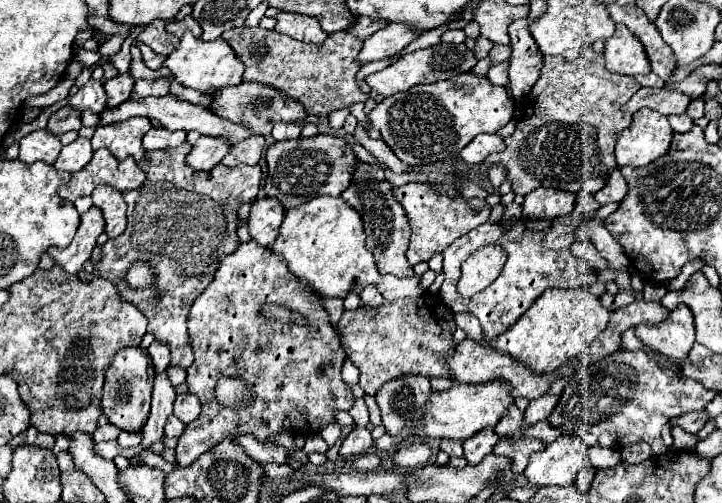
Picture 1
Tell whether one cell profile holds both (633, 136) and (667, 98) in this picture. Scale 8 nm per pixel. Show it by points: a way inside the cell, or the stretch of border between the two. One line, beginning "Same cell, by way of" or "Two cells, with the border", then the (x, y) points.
Two cells, with the border (633, 114), (647, 107), (667, 116)

